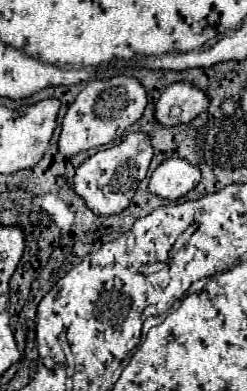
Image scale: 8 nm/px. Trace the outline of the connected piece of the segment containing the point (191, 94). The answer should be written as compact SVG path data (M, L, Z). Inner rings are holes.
M179 81L169 85L157 105L155 105L155 117L163 125L179 125L179 123L189 123L195 119L199 113L203 113L209 107L209 95L195 87L189 81Z

